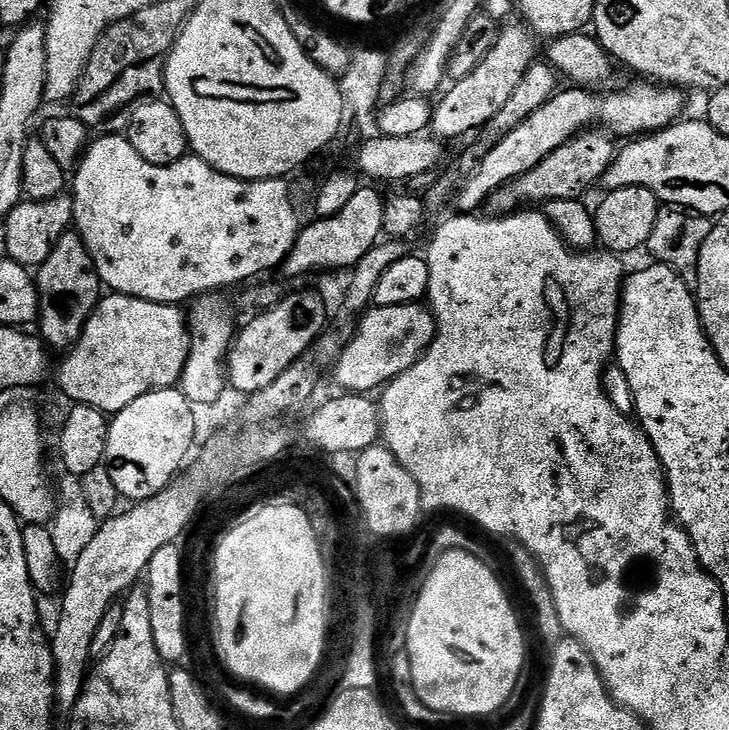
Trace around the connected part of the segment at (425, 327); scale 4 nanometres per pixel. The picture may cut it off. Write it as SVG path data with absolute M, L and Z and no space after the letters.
M423 303L381 308L372 306L355 321L349 344L336 360L336 380L344 387L341 389L345 393L372 394L375 388L383 389L394 378L415 366L435 337L436 319Z

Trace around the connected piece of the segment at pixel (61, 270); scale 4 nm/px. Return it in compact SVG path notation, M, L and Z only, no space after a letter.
M69 230L62 234L54 250L50 252L50 258L40 264L34 279L36 291L40 294L39 339L43 340L49 349L73 348L80 340L86 322L94 314L96 305L102 299L100 275L79 232Z

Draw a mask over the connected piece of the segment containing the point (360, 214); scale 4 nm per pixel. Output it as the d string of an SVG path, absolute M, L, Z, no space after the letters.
M361 186L350 198L350 202L336 216L313 219L313 224L305 223L300 229L296 245L290 250L288 257L284 259L282 272L288 276L308 276L311 272L332 272L335 268L352 270L360 259L366 257L369 250L375 247L381 237L384 236L384 209L385 197L380 197L372 186Z

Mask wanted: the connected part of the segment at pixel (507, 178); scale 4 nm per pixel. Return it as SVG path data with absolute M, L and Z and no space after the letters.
M636 82L617 92L600 95L598 93L584 91L575 86L557 91L550 97L542 110L534 110L522 126L510 130L498 146L482 158L477 166L476 173L461 183L454 196L455 211L460 214L472 214L479 204L484 204L493 199L502 186L506 186L511 180L517 180L522 174L534 170L542 158L550 158L554 150L560 146L566 146L574 137L579 136L585 130L603 130L613 137L628 136L624 138L636 138L641 134L660 132L677 123L685 115L683 91L661 86L655 82Z

